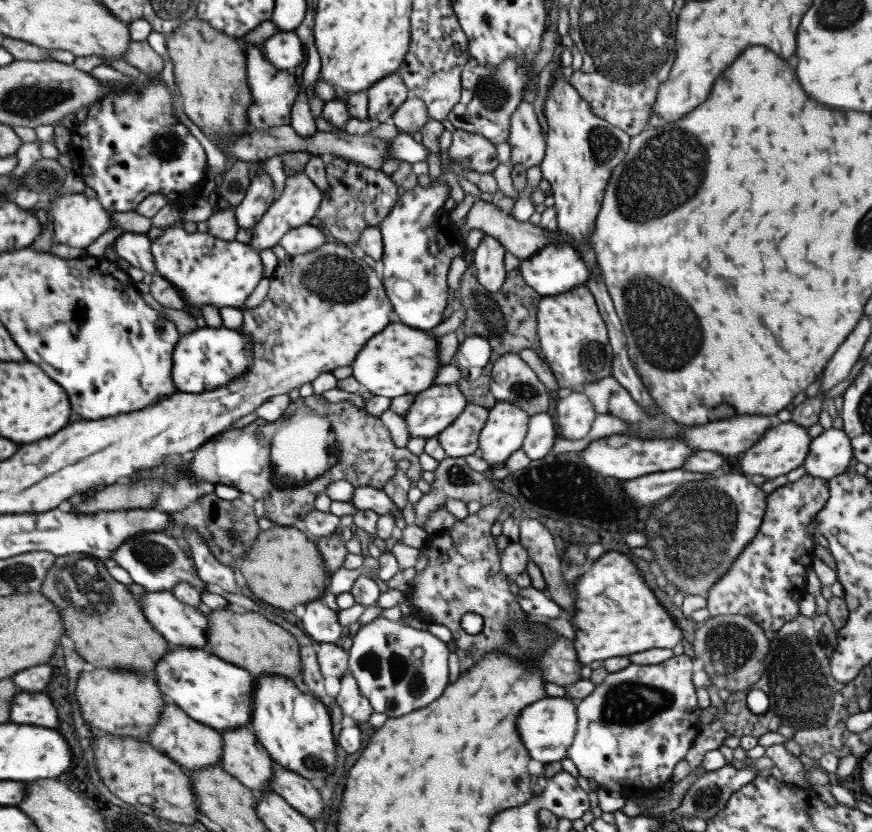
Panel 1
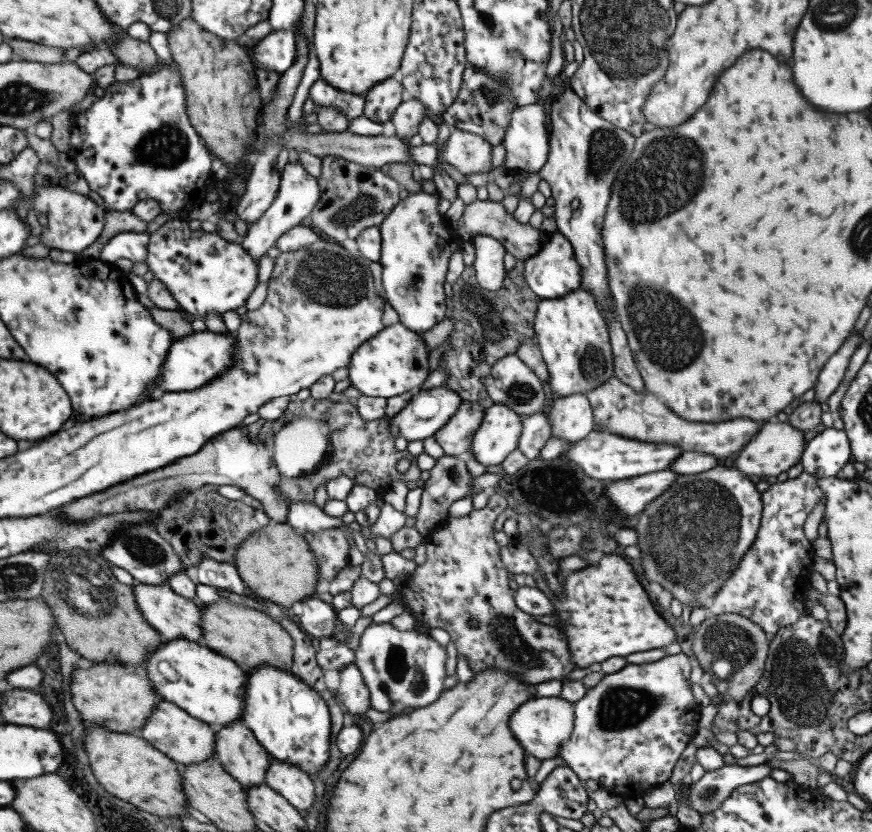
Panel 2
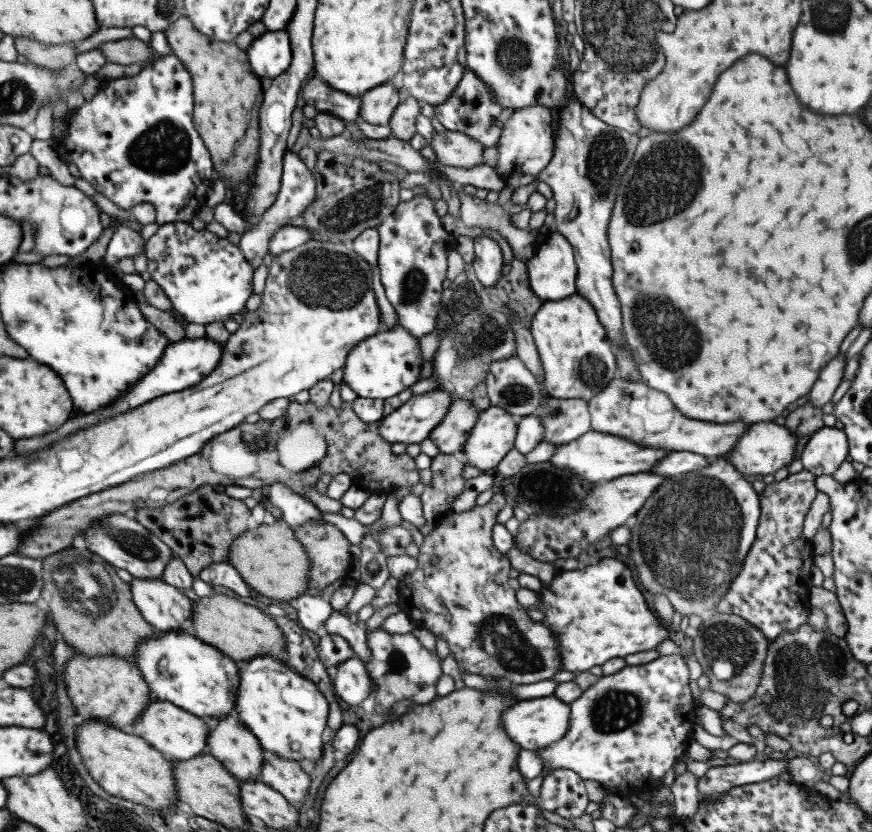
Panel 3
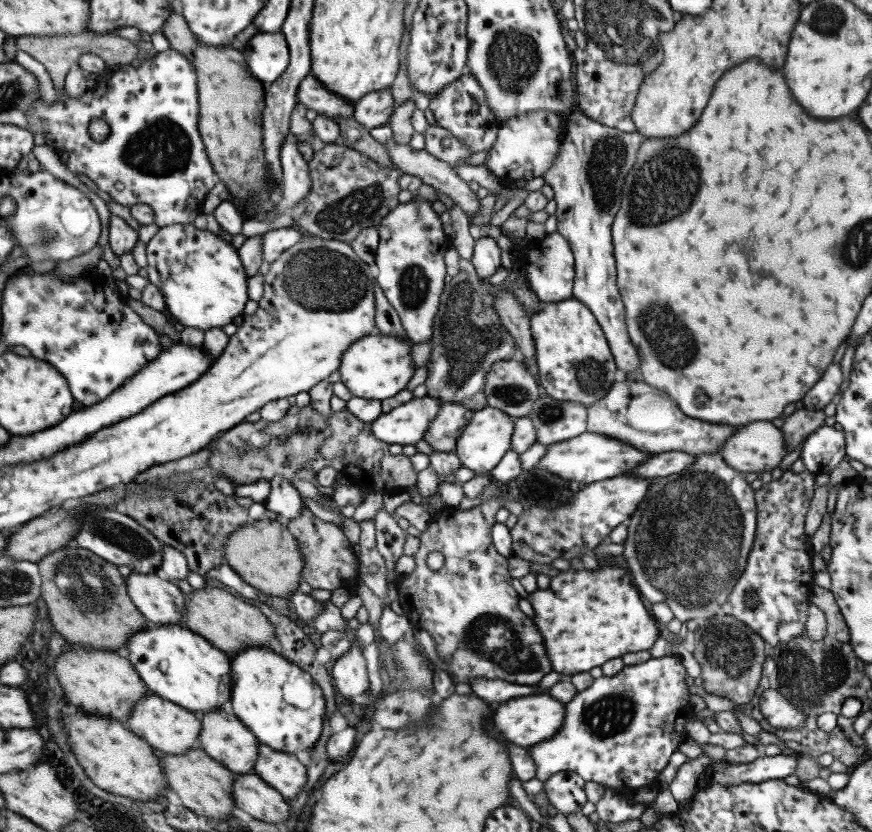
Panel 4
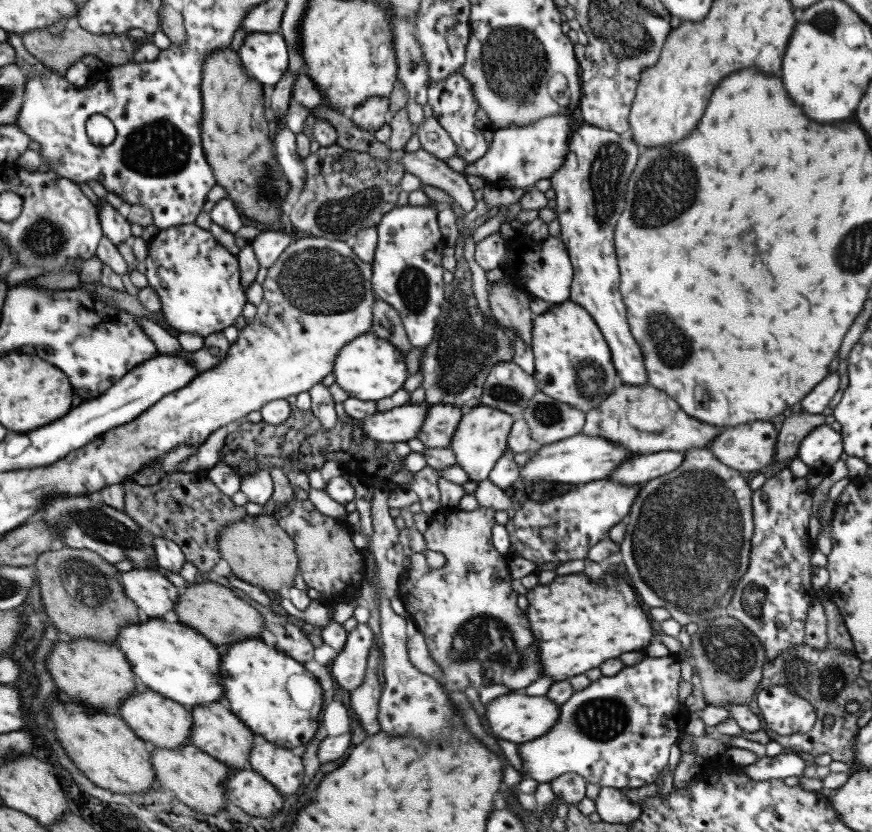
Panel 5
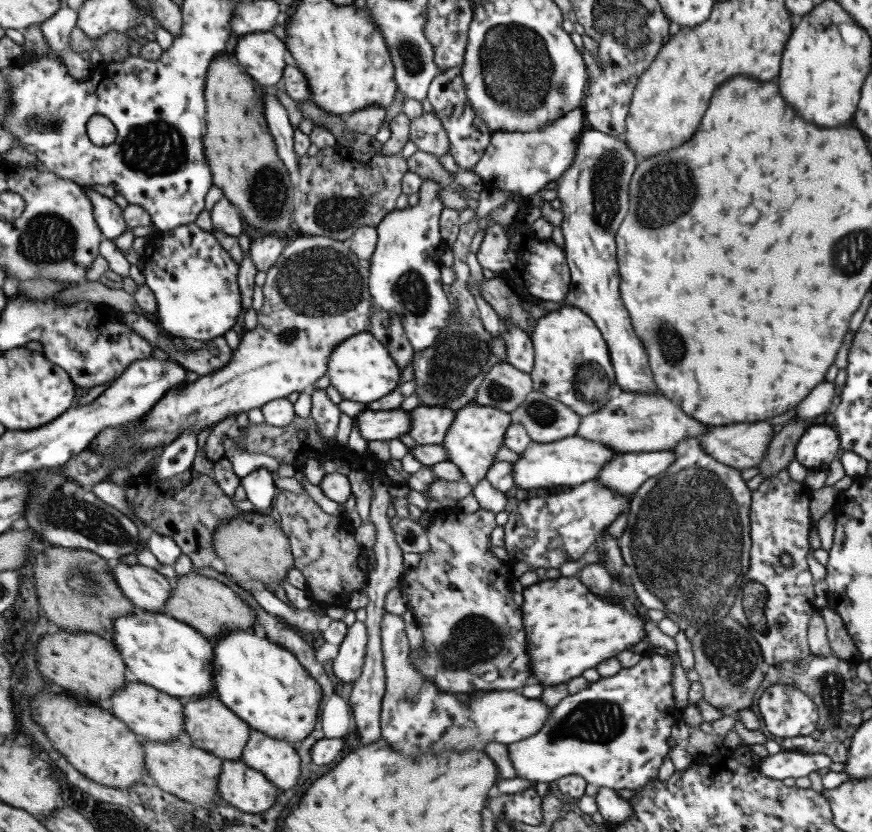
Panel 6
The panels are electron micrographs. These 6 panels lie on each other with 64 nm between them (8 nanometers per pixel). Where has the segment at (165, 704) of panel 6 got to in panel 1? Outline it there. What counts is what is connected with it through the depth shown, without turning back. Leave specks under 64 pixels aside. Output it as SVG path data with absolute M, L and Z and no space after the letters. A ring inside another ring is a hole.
M170 702L164 707L160 720L144 740L188 771L220 764L223 755L222 734L204 723L190 718L184 710Z

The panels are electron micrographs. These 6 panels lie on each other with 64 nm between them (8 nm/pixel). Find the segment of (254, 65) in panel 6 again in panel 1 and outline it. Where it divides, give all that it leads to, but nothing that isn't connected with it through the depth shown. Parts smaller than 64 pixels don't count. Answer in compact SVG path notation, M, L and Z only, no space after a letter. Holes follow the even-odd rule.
M278 31L262 42L263 55L280 70L301 70L306 64L306 47L295 31Z

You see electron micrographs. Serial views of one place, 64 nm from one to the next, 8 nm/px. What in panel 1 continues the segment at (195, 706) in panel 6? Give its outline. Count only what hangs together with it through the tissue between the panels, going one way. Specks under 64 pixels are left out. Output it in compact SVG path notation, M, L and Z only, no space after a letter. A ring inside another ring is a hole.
M247 725L222 733L221 767L256 794L271 789L273 760Z

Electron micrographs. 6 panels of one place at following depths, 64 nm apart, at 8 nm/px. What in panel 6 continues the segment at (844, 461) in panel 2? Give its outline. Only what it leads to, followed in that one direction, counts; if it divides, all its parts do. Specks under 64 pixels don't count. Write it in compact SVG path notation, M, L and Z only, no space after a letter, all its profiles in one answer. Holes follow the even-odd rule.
M834 425L809 426L796 445L795 458L808 469L826 467L841 454L841 440Z

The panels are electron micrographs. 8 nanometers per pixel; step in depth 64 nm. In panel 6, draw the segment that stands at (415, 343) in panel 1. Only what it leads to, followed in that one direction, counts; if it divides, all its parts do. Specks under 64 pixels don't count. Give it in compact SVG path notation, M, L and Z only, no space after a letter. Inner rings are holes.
M368 331L353 335L340 343L330 354L327 375L330 376L332 386L342 395L343 400L374 402L399 386L402 370L390 353L386 346L380 344Z

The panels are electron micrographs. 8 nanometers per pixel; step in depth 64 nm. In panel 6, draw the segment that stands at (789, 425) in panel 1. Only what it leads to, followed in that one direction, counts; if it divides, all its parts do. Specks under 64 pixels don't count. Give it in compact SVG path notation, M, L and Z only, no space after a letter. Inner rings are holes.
M769 421L728 424L728 426L709 425L709 430L700 438L700 444L704 452L726 466L741 471L746 468L757 468L774 438L775 433L772 427Z

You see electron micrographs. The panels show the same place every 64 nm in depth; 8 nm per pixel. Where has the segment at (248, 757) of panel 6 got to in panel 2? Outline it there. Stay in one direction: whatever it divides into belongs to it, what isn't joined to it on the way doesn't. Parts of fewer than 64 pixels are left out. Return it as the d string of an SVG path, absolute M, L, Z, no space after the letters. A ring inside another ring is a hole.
M268 755L270 766L266 771L265 784L281 794L294 808L303 812L315 803L314 781L291 763L279 761Z

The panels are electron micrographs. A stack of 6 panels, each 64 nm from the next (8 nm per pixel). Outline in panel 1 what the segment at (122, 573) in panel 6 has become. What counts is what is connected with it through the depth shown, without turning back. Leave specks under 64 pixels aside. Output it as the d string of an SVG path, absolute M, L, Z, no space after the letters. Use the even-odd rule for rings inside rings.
M156 590L148 591L141 598L140 606L150 624L164 637L166 642L174 646L187 646L188 648L203 649L207 644L207 632L209 631L208 617L198 608L184 604L176 598L172 591Z

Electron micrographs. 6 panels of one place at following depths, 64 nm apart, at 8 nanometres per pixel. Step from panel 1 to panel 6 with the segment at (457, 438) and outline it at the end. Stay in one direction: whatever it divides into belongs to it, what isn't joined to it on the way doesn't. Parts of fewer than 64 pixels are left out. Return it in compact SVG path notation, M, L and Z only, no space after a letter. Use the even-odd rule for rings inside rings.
M420 404L411 411L413 422L409 435L420 445L442 445L454 422L455 411L449 408L424 406Z

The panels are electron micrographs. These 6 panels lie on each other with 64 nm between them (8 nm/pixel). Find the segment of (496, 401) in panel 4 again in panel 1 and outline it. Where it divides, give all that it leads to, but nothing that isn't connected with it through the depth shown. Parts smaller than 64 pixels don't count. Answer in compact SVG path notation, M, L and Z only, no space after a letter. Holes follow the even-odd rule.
M506 353L496 360L491 370L489 387L490 392L498 401L508 401L510 404L525 410L529 416L551 413L553 404L545 384L538 378L534 370L520 358L520 355Z

